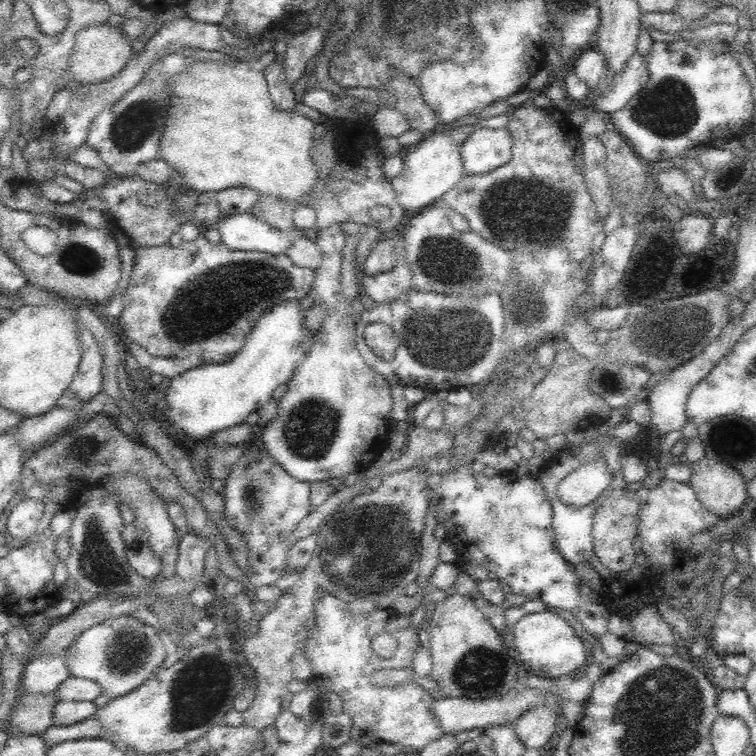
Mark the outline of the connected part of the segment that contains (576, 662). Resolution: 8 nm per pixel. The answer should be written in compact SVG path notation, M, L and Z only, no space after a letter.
M552 612L526 614L518 622L510 626L511 635L508 638L520 662L528 672L540 678L562 678L576 675L587 665L589 648L574 628L560 616Z

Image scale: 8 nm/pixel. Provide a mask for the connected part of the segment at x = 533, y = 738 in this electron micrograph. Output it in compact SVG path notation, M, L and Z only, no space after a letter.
M540 706L524 712L511 724L512 730L526 749L540 749L548 744L556 730L556 714L552 708Z

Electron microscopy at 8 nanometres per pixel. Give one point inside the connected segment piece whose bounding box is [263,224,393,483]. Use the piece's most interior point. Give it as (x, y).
(334, 419)

